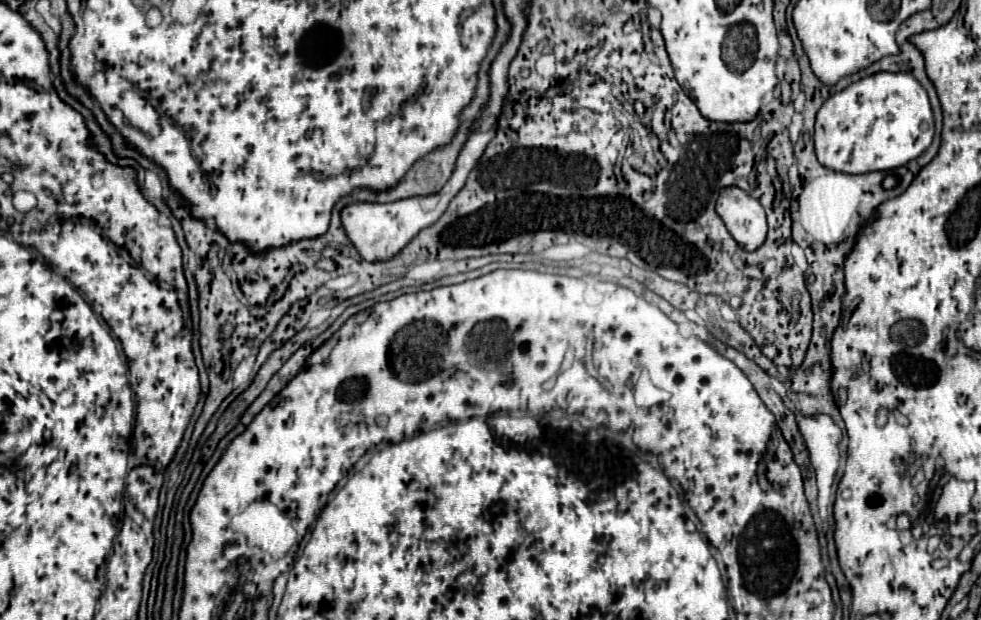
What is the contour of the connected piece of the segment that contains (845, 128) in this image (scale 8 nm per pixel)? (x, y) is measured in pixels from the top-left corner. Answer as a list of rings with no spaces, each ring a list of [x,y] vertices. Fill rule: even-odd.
[[[875,73],[831,95],[817,111],[814,150],[823,167],[839,173],[891,171],[925,153],[933,141],[927,91],[909,73]]]

